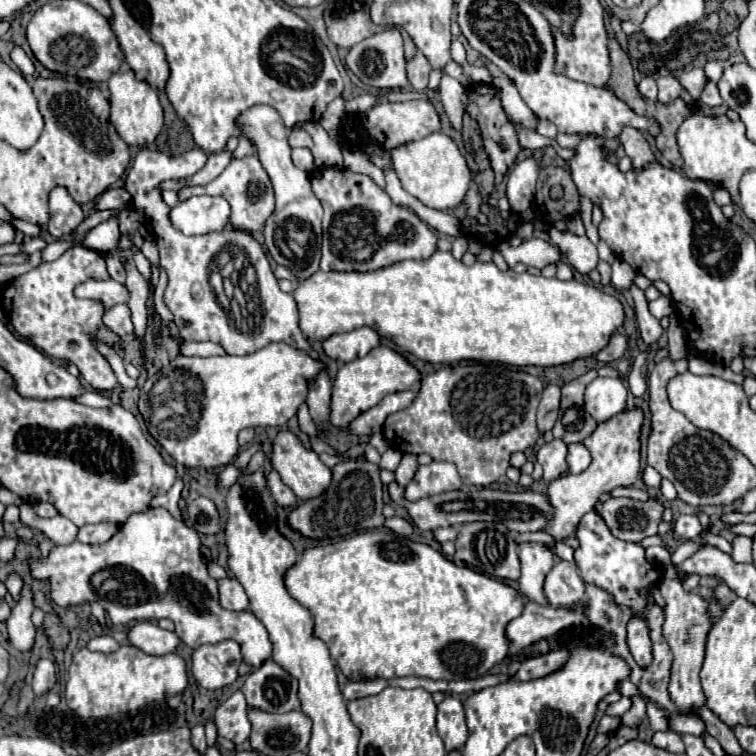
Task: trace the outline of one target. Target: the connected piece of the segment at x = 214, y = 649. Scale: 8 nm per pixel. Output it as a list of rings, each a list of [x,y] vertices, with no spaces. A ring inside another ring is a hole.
[[[233,640],[221,644],[205,644],[193,652],[191,672],[195,680],[207,688],[217,690],[229,686],[237,680],[237,670],[241,664],[241,652]]]

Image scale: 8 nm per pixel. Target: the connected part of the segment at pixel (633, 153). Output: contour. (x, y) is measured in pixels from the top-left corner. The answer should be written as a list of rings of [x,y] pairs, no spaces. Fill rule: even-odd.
[[[623,126],[619,138],[621,138],[621,144],[623,144],[623,148],[625,148],[625,154],[631,156],[635,170],[637,170],[637,168],[643,168],[649,160],[655,158],[653,152],[649,150],[649,144],[647,144],[645,136],[643,136],[637,128],[633,128],[633,126]]]

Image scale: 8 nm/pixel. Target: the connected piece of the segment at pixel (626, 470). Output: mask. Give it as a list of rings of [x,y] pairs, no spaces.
[[[639,406],[627,408],[621,414],[613,416],[613,420],[599,424],[595,432],[583,440],[583,444],[593,456],[591,466],[577,476],[561,476],[549,484],[547,496],[553,512],[543,532],[553,536],[555,544],[563,542],[569,534],[575,532],[581,516],[589,512],[589,508],[595,508],[603,492],[611,492],[619,486],[633,486],[637,482],[641,474],[641,428],[643,410]]]

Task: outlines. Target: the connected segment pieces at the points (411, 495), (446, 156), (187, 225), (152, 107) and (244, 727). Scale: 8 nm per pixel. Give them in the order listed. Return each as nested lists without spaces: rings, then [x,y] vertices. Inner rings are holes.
[[[431,462],[419,466],[413,480],[405,488],[405,500],[417,502],[427,496],[435,496],[449,490],[459,490],[463,486],[455,464],[451,462]]]
[[[433,132],[421,140],[397,146],[389,150],[389,154],[391,154],[393,170],[399,176],[403,188],[411,196],[421,200],[425,206],[435,210],[447,210],[463,204],[463,198],[471,182],[471,172],[459,148],[447,134]]]
[[[193,196],[171,210],[171,222],[185,234],[209,234],[229,224],[231,206],[221,196]]]
[[[123,66],[109,78],[109,92],[111,92],[111,122],[117,128],[119,136],[129,146],[149,146],[157,138],[163,128],[163,108],[159,102],[159,94],[151,88],[145,80],[139,80],[135,72]]]
[[[237,690],[215,712],[215,726],[219,736],[233,740],[237,746],[249,738],[251,722],[247,720],[247,702],[241,690]]]

